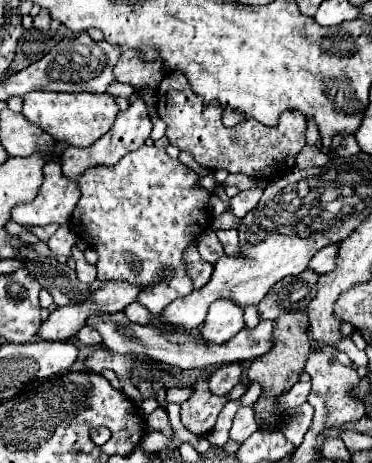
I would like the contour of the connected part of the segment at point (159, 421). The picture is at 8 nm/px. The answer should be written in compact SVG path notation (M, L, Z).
M161 407L147 417L147 424L151 429L164 434L169 438L174 437L174 431L168 420L167 412Z

